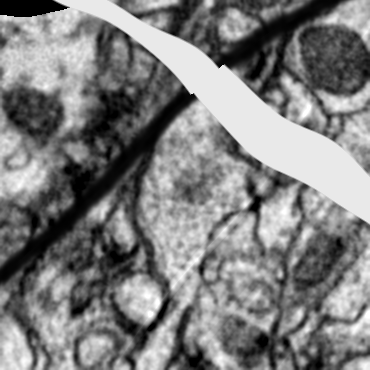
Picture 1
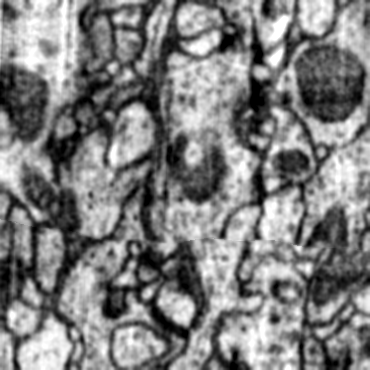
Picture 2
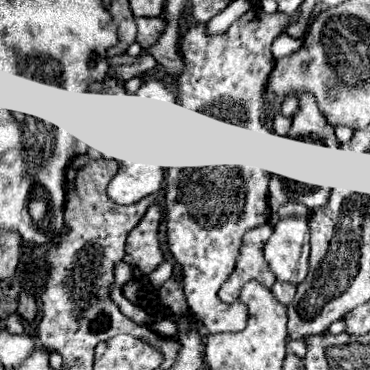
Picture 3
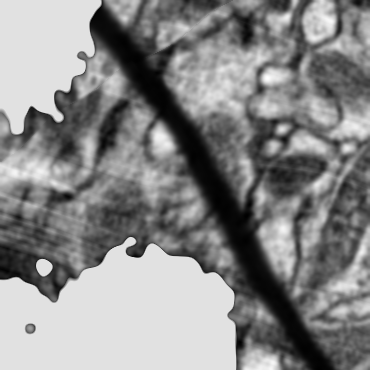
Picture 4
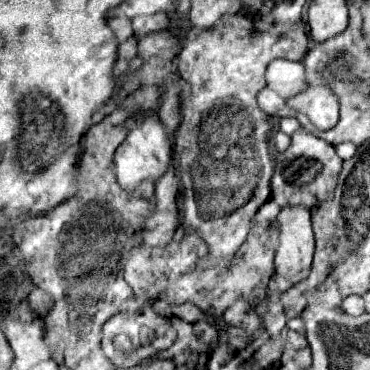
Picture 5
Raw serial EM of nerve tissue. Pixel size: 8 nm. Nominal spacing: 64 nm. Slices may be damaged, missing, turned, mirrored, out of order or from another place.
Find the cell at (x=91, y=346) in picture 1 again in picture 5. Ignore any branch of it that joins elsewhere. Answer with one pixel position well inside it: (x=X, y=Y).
(x=175, y=274)

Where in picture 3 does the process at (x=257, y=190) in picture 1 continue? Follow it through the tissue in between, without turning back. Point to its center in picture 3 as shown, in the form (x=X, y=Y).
(x=289, y=209)

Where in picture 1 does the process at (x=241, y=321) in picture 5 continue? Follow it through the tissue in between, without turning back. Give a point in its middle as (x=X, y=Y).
(x=196, y=180)

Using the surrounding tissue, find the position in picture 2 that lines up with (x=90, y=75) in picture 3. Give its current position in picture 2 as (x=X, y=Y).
(x=71, y=97)

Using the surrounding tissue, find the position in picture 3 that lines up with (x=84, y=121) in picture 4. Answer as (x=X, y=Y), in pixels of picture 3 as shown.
(x=49, y=159)

